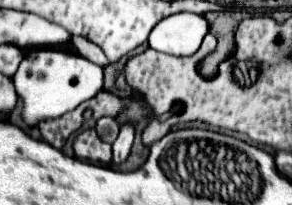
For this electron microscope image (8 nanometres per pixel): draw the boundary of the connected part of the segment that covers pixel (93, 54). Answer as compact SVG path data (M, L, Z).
M72 37L72 45L76 47L76 51L78 51L82 57L90 59L92 63L96 63L96 65L100 65L100 67L108 67L108 65L110 65L110 61L108 61L108 57L104 55L104 51L100 51L92 41L88 41L88 39L84 39L84 37Z

